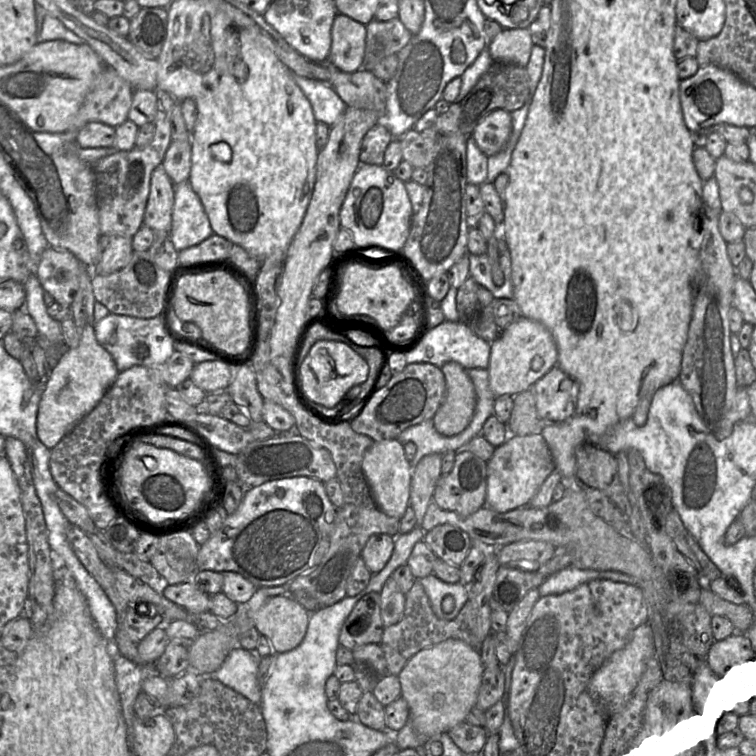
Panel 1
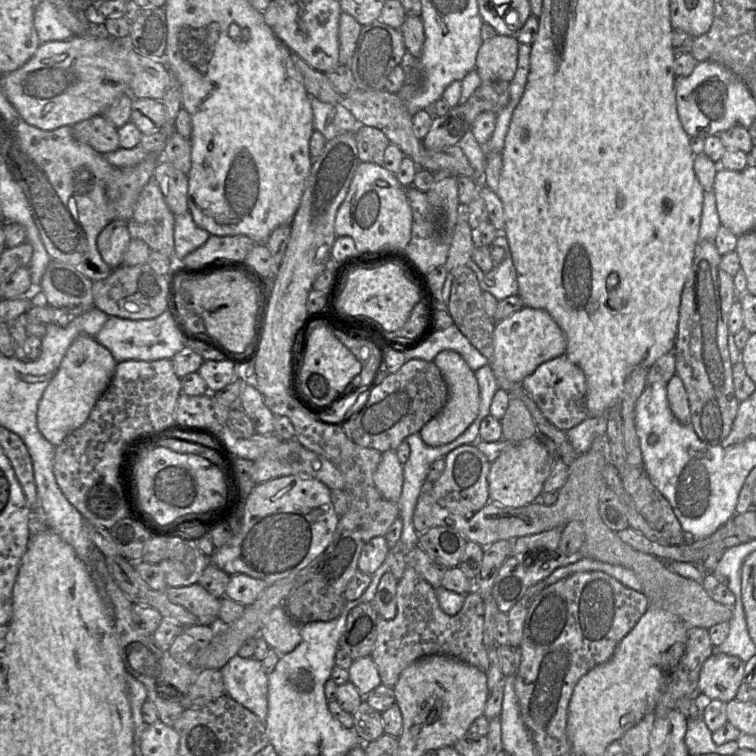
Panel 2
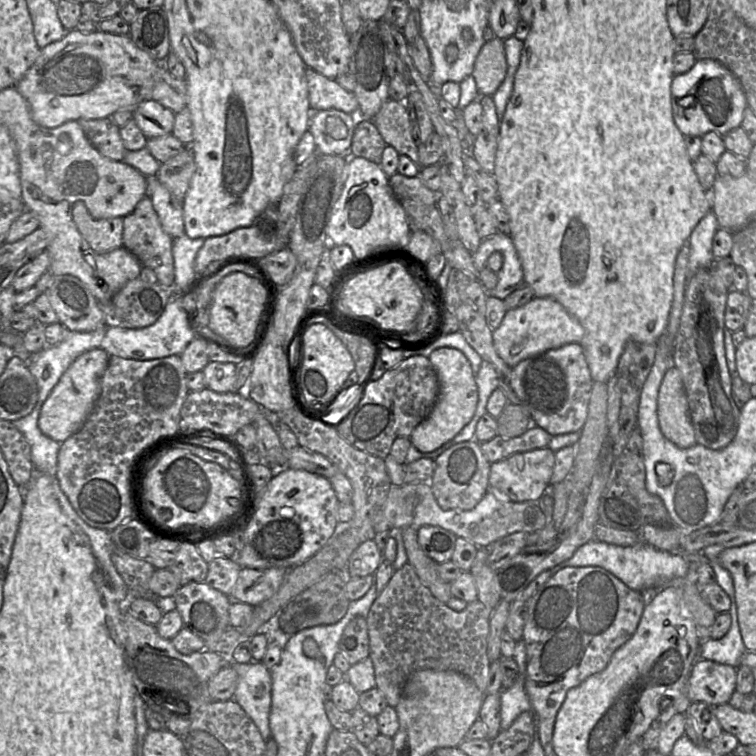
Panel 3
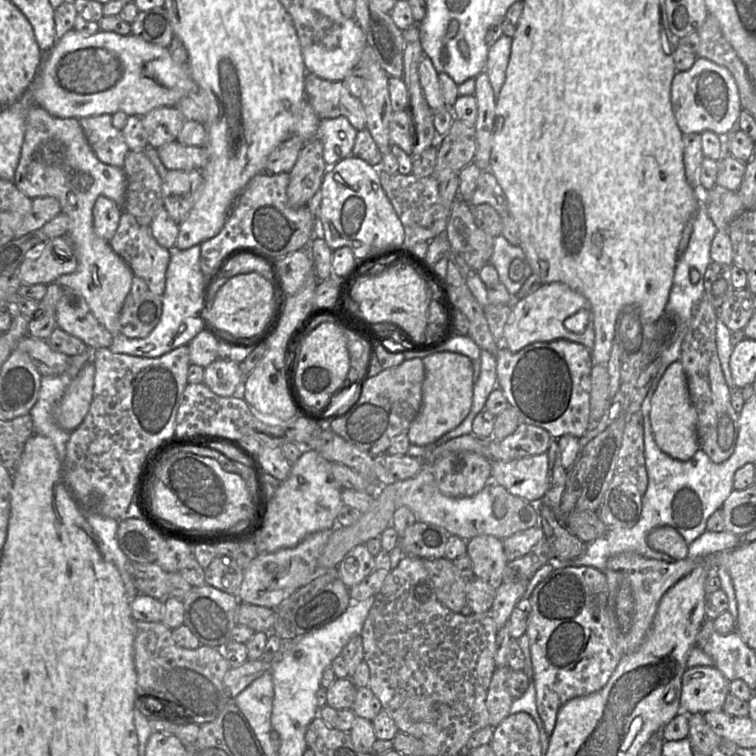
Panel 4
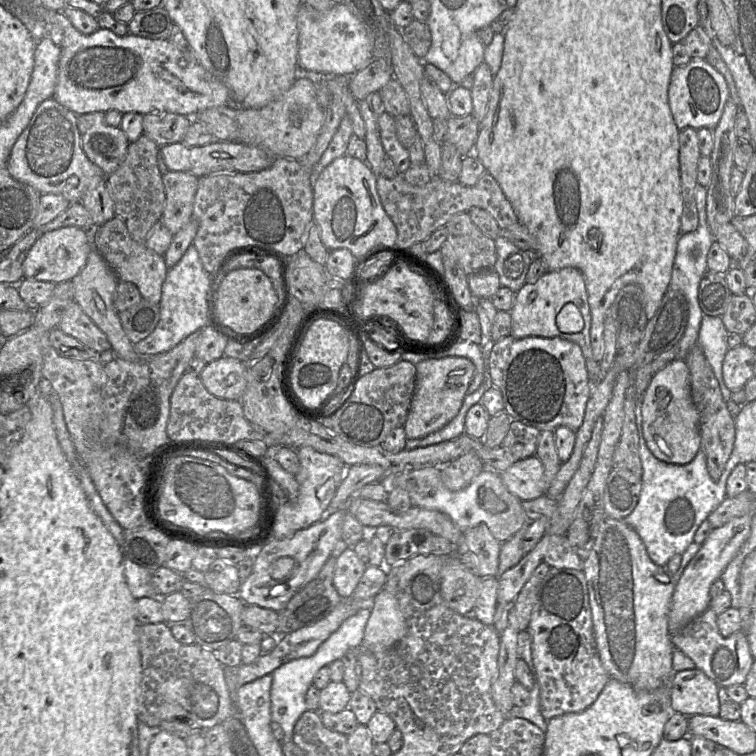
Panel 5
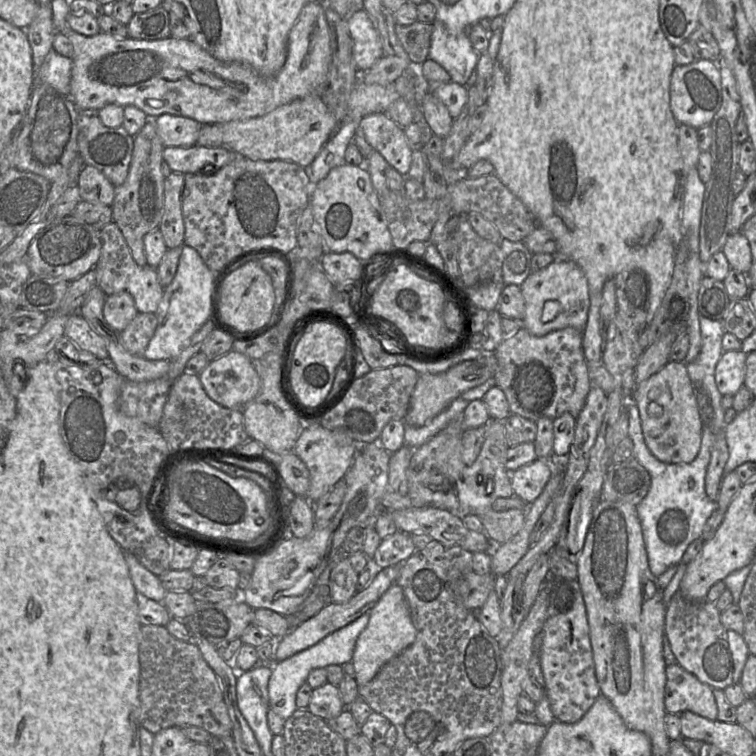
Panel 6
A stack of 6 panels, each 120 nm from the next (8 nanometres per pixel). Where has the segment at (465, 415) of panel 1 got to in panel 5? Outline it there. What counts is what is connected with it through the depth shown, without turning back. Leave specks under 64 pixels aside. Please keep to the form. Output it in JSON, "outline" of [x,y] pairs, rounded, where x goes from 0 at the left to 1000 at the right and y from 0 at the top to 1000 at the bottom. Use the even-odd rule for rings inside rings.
{"outline":[[[593,471],[565,475],[550,481],[549,517],[534,561],[538,581],[563,578],[601,554],[618,522],[627,493],[627,481],[615,472]]]}

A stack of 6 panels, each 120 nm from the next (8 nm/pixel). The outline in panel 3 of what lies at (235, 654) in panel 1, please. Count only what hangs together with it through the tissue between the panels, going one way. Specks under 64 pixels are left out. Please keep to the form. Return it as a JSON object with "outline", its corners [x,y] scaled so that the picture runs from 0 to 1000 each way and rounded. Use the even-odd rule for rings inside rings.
{"outline":[[[348,876],[304,878],[315,892],[311,926],[343,964],[348,978],[358,976],[356,948],[360,930],[358,888]]]}

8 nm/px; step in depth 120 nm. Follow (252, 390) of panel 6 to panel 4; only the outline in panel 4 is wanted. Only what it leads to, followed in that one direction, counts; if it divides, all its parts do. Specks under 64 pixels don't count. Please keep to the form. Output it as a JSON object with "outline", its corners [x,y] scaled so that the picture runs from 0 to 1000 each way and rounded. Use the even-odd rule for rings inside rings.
{"outline":[[[287,475],[270,488],[269,507],[292,525],[310,524],[321,504],[317,481],[311,478]]]}

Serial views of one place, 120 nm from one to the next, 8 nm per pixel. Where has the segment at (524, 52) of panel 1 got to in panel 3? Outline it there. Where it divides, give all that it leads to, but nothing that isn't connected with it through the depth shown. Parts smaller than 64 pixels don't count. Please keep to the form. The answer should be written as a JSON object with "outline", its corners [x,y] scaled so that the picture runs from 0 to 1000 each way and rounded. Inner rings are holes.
{"outline":[[[655,49],[643,54],[627,83],[624,99],[635,127],[652,127],[671,98],[667,53]]]}

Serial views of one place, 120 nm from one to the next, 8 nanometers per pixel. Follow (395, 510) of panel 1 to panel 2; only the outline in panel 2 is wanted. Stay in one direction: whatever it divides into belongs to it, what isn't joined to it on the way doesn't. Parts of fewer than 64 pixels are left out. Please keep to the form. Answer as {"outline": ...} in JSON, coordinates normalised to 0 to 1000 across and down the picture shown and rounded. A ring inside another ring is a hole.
{"outline":[[[522,595],[505,599],[493,632],[497,646],[511,661],[528,663],[533,644],[533,614]]]}

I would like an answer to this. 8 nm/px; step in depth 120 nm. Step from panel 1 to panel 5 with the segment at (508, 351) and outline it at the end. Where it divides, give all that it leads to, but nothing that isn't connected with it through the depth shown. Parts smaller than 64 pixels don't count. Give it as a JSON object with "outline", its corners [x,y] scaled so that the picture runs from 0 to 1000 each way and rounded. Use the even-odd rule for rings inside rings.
{"outline":[[[762,354],[724,358],[708,374],[694,374],[681,389],[676,409],[676,444],[731,447],[742,446],[765,455],[774,474],[779,501],[790,507],[798,497],[794,481],[783,474],[780,434],[782,411],[770,361]]]}

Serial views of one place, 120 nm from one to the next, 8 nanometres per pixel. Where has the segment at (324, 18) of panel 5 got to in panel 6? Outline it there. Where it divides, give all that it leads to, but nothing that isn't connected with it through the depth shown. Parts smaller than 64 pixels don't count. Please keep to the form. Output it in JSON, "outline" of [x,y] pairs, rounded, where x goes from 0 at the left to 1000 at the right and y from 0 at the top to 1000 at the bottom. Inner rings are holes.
{"outline":[[[481,12],[468,16],[458,28],[467,54],[468,82],[475,95],[481,95],[508,73],[503,48]]]}

